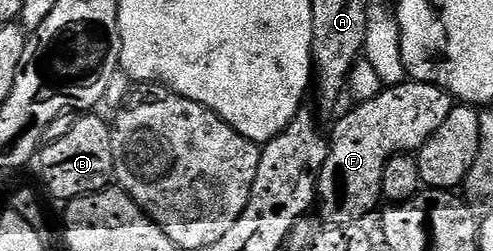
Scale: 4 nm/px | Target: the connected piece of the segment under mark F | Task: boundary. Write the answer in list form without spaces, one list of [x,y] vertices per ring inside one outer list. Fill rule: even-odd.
[[[405,81],[385,86],[380,95],[355,105],[357,107],[353,111],[351,108],[335,120],[333,127],[336,128],[332,135],[330,131],[328,157],[323,163],[323,174],[317,183],[318,211],[320,207],[320,215],[328,225],[352,225],[360,221],[363,215],[370,214],[384,195],[384,174],[388,160],[396,155],[419,152],[442,129],[453,109],[454,100],[447,91],[435,87],[433,83]]]

